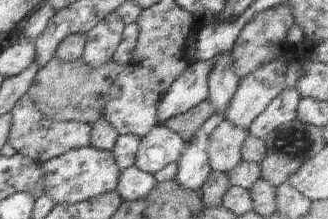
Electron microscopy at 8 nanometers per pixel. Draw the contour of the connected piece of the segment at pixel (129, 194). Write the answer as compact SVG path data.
M132 165L120 173L117 193L123 201L134 202L148 197L148 193L156 187L157 182L152 174L141 171Z

